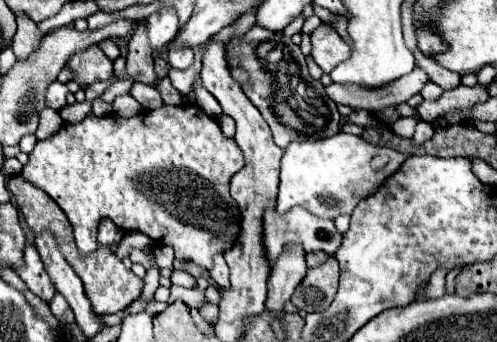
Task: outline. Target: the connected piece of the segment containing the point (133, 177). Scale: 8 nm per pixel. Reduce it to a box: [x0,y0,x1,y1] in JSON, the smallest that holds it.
[22,104,244,270]

